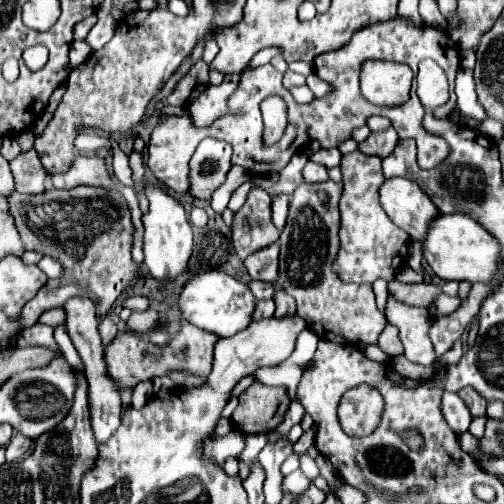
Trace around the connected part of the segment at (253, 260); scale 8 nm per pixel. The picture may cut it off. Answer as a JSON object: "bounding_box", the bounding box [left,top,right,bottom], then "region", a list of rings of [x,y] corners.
{"bounding_box":[245,244,279,282],"region":[[[271,244],[269,248],[263,248],[261,252],[251,254],[245,260],[245,266],[247,266],[247,270],[249,270],[253,280],[279,282],[277,260],[279,260],[279,244]]]}

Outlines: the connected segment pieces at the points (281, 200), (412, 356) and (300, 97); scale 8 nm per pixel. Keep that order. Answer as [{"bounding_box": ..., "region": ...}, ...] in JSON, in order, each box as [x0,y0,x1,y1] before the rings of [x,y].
[{"bounding_box":[273,194,289,230],"region":[[[283,194],[275,196],[273,198],[273,224],[277,224],[279,230],[285,226],[287,210],[289,210],[289,196],[283,196]]]},{"bounding_box":[385,298,437,366],"region":[[[389,298],[385,316],[391,324],[395,324],[399,328],[399,338],[403,342],[405,358],[409,362],[421,364],[421,366],[431,366],[437,360],[433,344],[427,336],[431,320],[429,320],[429,314],[425,308],[407,306],[407,304],[401,304],[399,300]]]},{"bounding_box":[289,84,313,102],"region":[[[303,84],[303,86],[293,86],[289,92],[293,94],[293,98],[295,98],[297,102],[311,102],[311,100],[313,100],[313,92],[309,90],[307,84]]]}]

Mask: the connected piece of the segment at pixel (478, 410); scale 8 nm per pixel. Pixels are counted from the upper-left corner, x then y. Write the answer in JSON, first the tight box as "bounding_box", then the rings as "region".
{"bounding_box":[457,388,487,416],"region":[[[463,388],[457,392],[459,398],[465,402],[465,406],[469,408],[471,416],[485,416],[485,408],[487,408],[487,400],[475,390],[475,388]]]}

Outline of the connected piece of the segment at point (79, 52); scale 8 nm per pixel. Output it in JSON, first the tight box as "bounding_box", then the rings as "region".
{"bounding_box":[71,40,93,68],"region":[[[81,40],[81,42],[73,42],[71,44],[71,66],[75,68],[75,66],[79,66],[79,64],[83,64],[89,56],[93,54],[93,50],[91,50],[91,46],[85,42],[85,40]]]}

